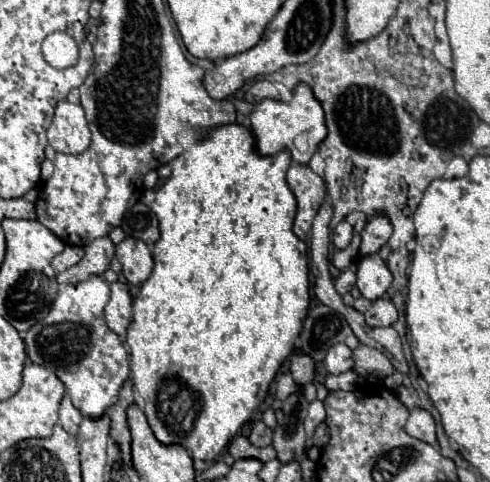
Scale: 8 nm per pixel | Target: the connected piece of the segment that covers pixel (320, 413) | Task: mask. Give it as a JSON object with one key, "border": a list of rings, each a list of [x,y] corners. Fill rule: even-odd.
{"border":[[[314,399],[314,401],[310,403],[310,407],[308,407],[308,415],[306,415],[306,419],[304,419],[306,435],[308,435],[308,437],[312,437],[314,429],[316,429],[316,427],[318,427],[318,423],[322,423],[324,419],[326,419],[324,403],[322,403],[322,401],[318,401],[318,399]]]}

